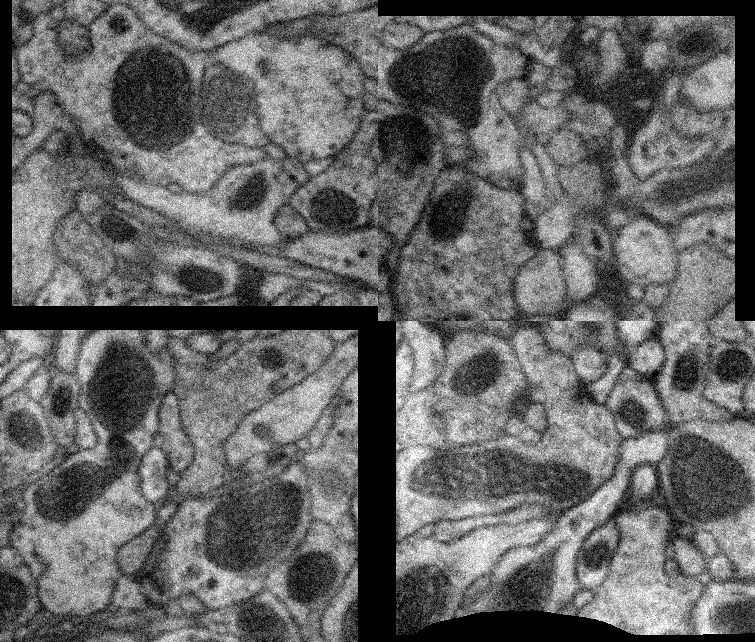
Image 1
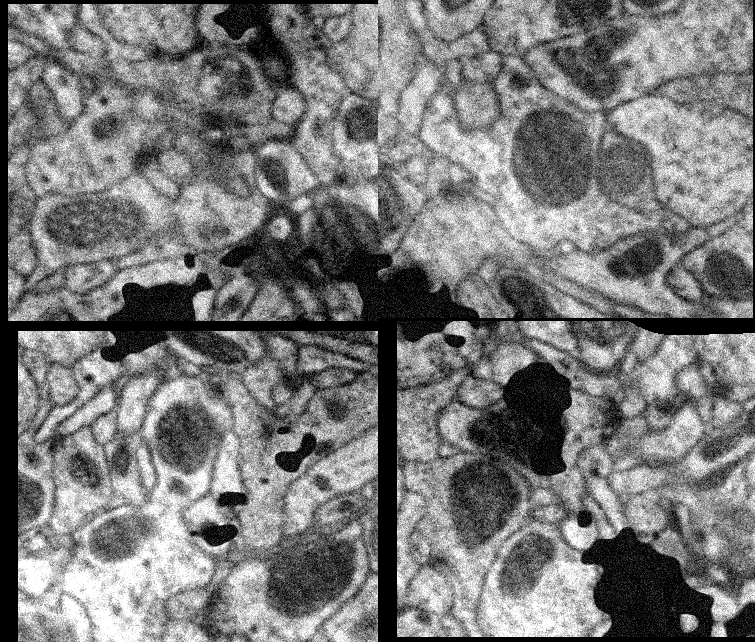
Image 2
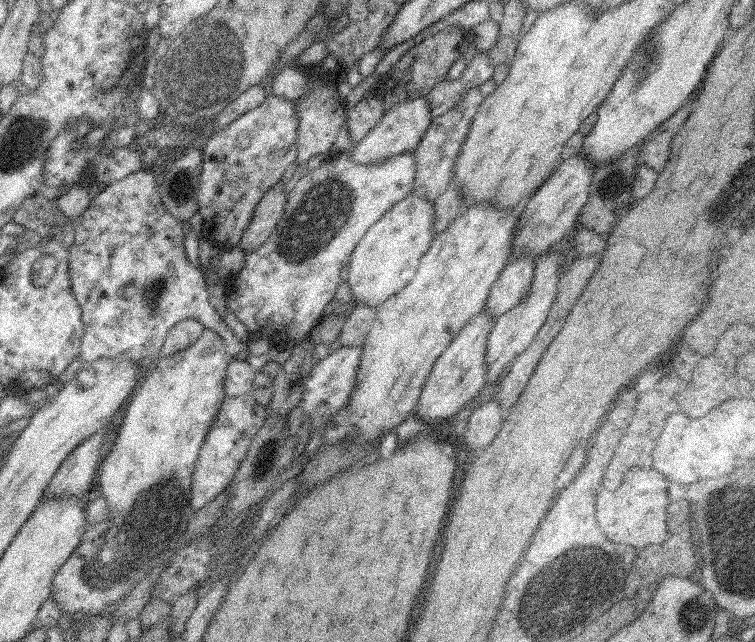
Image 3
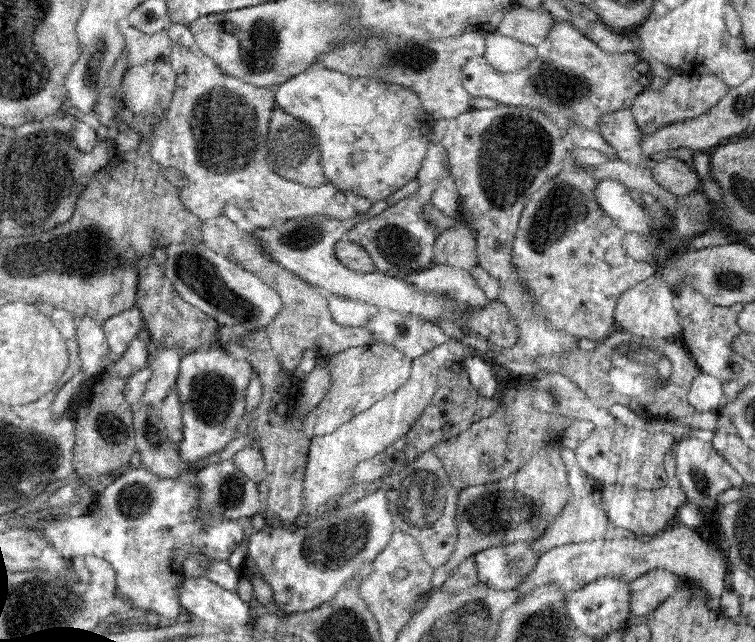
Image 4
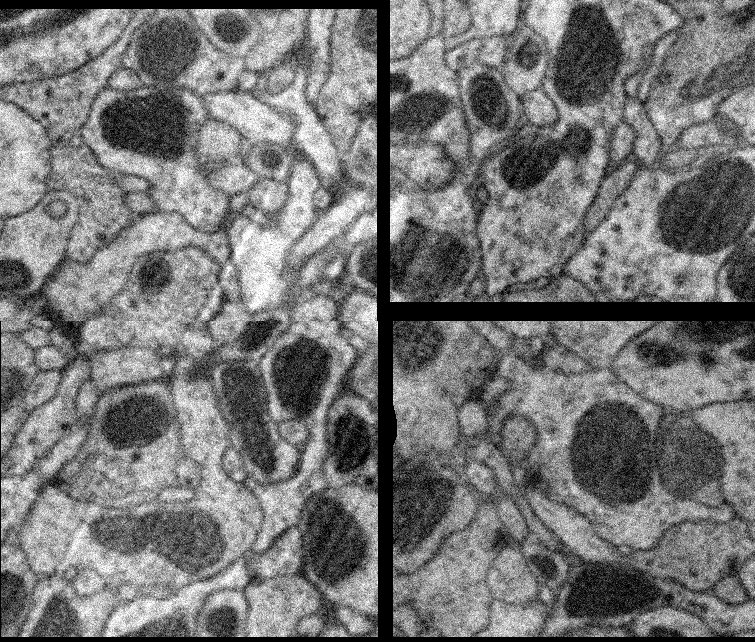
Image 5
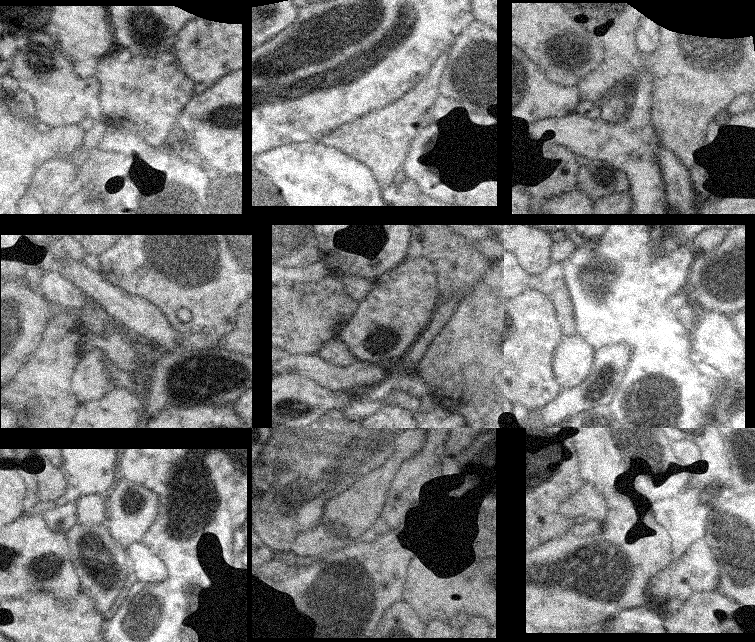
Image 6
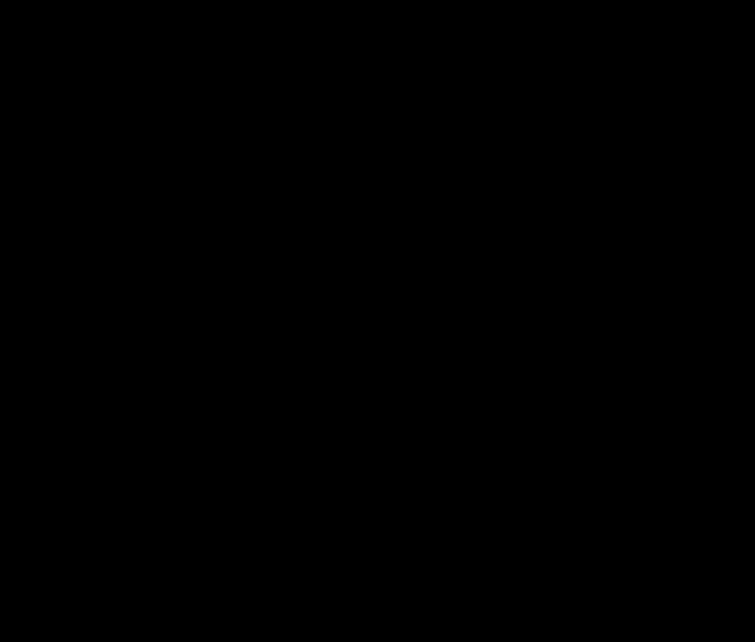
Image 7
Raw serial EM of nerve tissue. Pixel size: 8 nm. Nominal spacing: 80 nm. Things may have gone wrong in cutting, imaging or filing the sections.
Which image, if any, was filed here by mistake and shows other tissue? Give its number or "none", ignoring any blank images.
3

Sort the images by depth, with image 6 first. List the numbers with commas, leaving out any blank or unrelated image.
6, 5, 1, 2, 4

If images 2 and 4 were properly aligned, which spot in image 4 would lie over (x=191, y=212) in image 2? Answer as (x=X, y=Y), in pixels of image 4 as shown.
(x=606, y=500)

